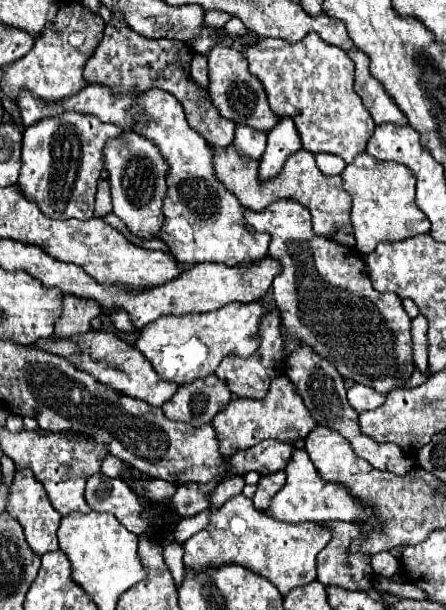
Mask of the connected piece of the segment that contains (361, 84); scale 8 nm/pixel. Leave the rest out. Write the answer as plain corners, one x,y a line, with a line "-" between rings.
351,48
351,50
347,50
347,56
351,56
351,60
355,62
355,90
359,92
365,108
371,112
373,122
375,124
391,122
397,126
405,126
407,124
405,114
385,94
383,84
377,82
369,74
369,58
365,56
365,52

